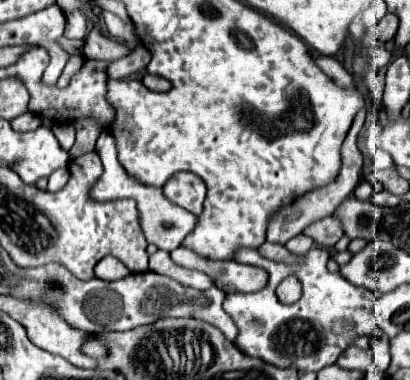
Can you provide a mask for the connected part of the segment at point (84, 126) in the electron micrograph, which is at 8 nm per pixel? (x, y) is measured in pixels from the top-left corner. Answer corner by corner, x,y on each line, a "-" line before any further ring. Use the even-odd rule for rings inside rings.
77,120
75,128
77,128
77,140
75,140
73,148
69,150
71,158
77,158
77,156
87,154
87,152
93,152
95,142
97,142
99,134
103,132
103,128
93,120

